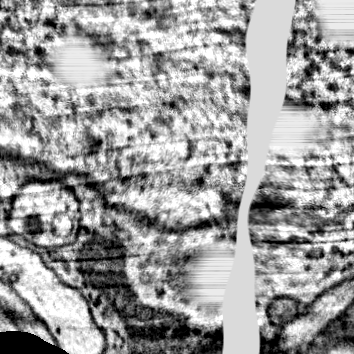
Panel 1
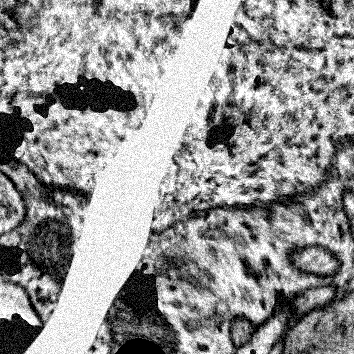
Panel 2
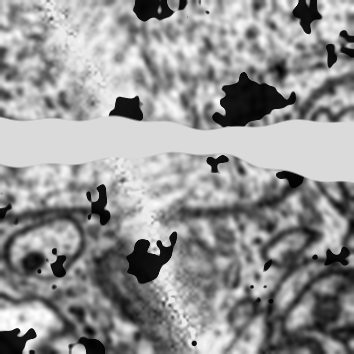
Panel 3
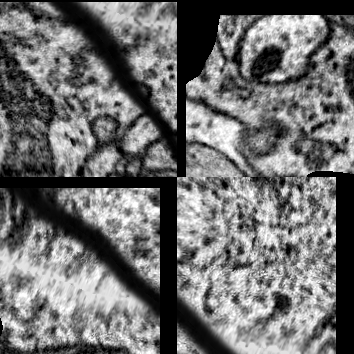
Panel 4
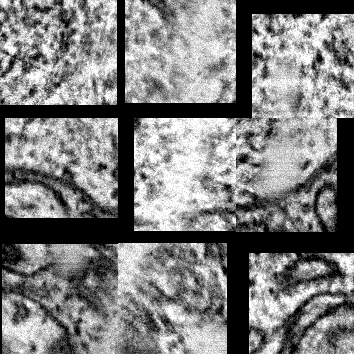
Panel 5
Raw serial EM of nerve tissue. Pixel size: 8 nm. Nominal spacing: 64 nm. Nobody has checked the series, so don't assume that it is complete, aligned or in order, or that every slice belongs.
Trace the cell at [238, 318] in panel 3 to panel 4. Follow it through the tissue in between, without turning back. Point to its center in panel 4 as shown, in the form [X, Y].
[104, 131]

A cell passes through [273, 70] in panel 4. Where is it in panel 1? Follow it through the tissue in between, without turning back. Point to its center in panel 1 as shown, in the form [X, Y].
[34, 213]

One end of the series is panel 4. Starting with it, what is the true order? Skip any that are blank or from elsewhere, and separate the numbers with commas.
4, 3, 5, 2, 1

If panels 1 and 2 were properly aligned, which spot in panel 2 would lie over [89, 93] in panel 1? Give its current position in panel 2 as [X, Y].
[14, 92]

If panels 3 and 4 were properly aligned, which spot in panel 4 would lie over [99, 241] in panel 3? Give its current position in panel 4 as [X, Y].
[347, 36]

